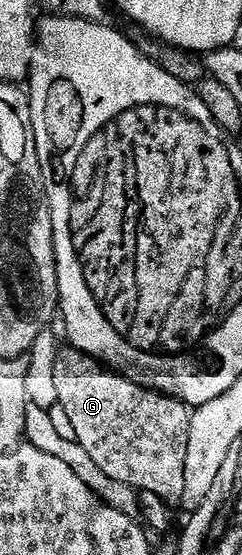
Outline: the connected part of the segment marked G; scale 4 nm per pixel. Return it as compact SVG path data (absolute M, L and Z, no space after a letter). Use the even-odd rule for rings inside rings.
M70 345L60 346L53 365L57 385L57 403L73 425L74 440L93 457L94 464L115 481L134 487L137 492L157 493L166 503L175 505L185 493L185 453L189 453L189 425L192 408L162 391L150 391L139 383L108 369L98 359Z

